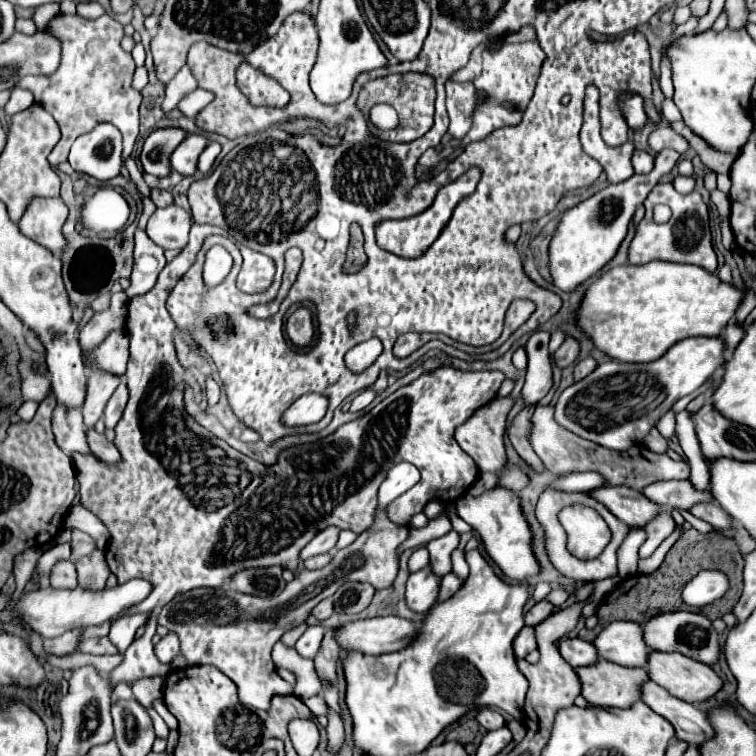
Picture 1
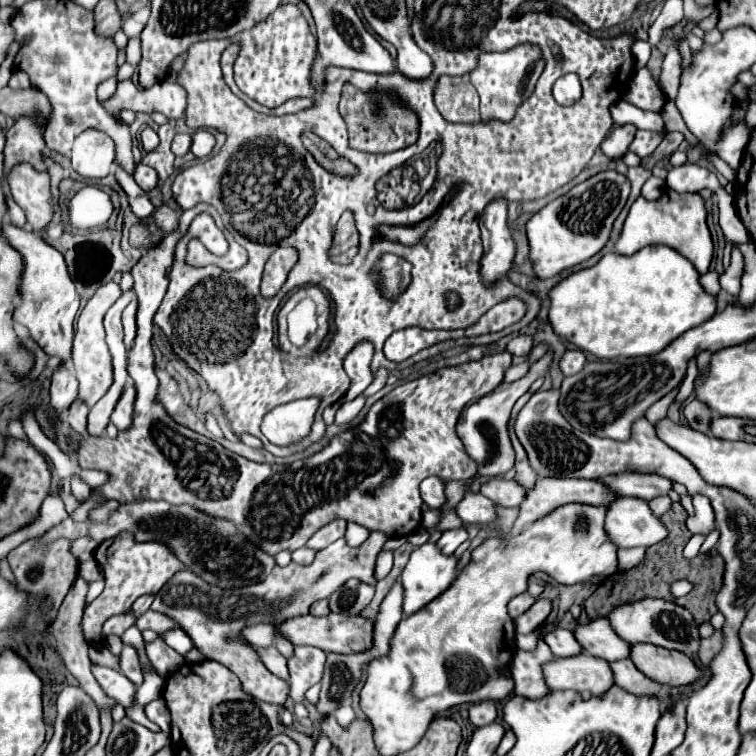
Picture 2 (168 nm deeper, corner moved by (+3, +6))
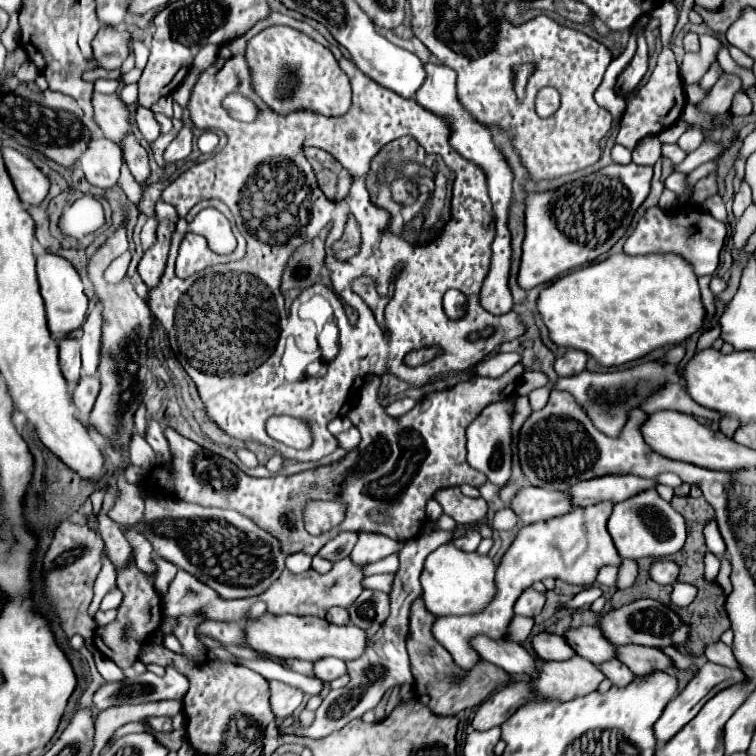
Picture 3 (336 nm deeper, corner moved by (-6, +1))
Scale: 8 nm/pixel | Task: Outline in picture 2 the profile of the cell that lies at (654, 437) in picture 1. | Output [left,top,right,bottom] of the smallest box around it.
[645,389,677,425]

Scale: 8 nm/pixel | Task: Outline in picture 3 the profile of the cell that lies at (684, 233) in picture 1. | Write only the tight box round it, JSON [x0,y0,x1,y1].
[624,206,726,276]

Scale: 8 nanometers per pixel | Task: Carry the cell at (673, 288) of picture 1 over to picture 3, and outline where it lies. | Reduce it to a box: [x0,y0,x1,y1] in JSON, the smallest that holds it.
[536,254,704,368]

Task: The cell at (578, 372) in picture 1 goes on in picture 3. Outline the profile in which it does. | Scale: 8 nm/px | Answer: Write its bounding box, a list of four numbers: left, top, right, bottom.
[554,350,588,376]

